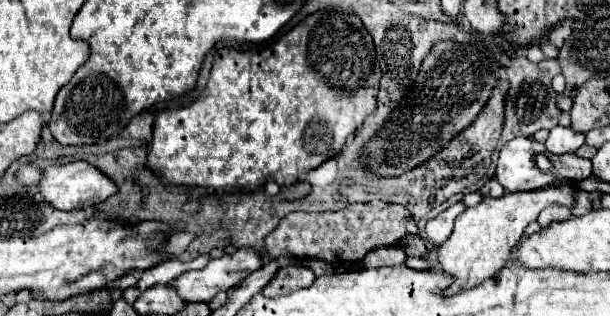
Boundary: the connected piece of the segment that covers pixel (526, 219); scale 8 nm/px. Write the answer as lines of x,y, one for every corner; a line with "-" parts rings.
569,185
539,189
539,191
527,191
527,193
505,193
501,197
485,197
479,205
467,209
455,219
455,229
447,243
439,247
437,267
435,271
447,273
453,277
453,283
445,289
445,295
453,295
457,291
465,291
487,277
493,277
509,259
511,251
519,245
525,229
529,223
537,219
537,215
549,207
551,203
573,207
573,193

